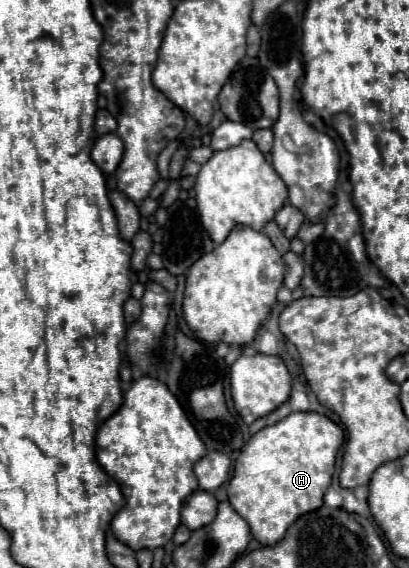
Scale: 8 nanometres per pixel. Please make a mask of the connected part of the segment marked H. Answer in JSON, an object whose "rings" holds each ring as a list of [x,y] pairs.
{"rings":[[[291,412],[281,422],[259,430],[247,442],[247,446],[235,460],[233,480],[227,486],[227,496],[235,512],[245,518],[251,534],[263,546],[277,544],[285,536],[285,530],[293,524],[293,518],[299,518],[301,514],[305,514],[305,510],[317,510],[317,506],[323,504],[323,494],[331,484],[331,474],[335,470],[335,458],[341,444],[343,428],[319,412]]]}

